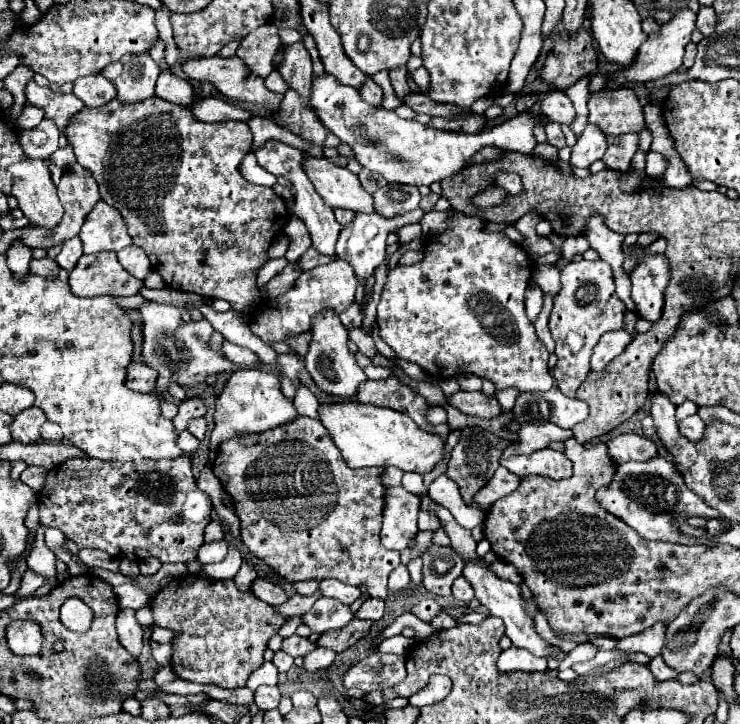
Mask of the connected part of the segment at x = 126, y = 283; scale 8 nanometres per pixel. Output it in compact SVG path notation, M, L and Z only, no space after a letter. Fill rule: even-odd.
M99 252L81 256L69 272L69 286L75 296L133 296L143 286L119 266L115 252Z

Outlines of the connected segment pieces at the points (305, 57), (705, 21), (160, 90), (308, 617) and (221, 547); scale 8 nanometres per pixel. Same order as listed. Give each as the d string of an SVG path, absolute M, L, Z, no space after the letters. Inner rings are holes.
M297 42L285 48L285 56L283 56L283 64L279 72L289 84L289 88L297 90L303 98L309 100L313 70L311 70L311 56L305 50L303 42Z
M701 6L699 14L697 14L697 30L701 30L703 36L711 36L713 30L715 30L715 24L717 24L715 10L707 8L707 6Z
M163 72L157 78L157 86L155 86L155 96L179 104L179 106L189 106L193 104L193 86L185 80L175 76L173 72Z
M319 598L315 606L305 614L305 622L313 632L323 634L329 628L339 628L353 616L351 608L335 598Z
M223 538L223 540L217 540L217 542L205 542L201 548L199 548L199 560L203 564L211 564L211 562L221 562L225 556L227 556L227 550L229 550L229 542Z

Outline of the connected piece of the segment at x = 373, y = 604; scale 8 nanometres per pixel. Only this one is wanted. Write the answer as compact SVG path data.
M369 598L361 604L361 608L355 612L357 618L363 618L363 620L381 620L383 618L383 612L385 612L385 602L383 600L377 600L377 598Z

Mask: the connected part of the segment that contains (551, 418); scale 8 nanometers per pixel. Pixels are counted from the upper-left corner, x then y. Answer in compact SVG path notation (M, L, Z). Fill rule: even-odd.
M553 386L547 392L521 392L513 406L513 420L505 426L517 432L523 422L551 422L559 428L573 428L589 414L589 406L577 398L567 398Z

